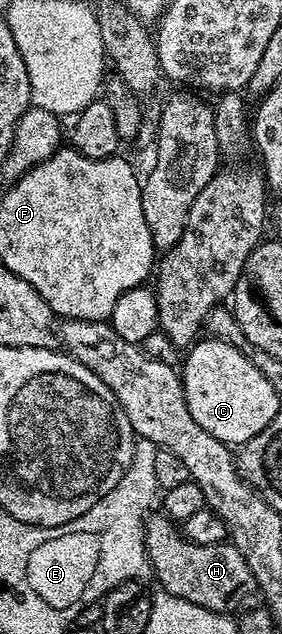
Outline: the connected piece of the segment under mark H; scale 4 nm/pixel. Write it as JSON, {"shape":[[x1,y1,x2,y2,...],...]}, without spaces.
{"shape":[[152,513,146,519,145,549,150,569,162,591,212,612,234,613,234,609,256,589,243,554,231,542,211,546,193,544,185,540,176,523,164,513]]}

